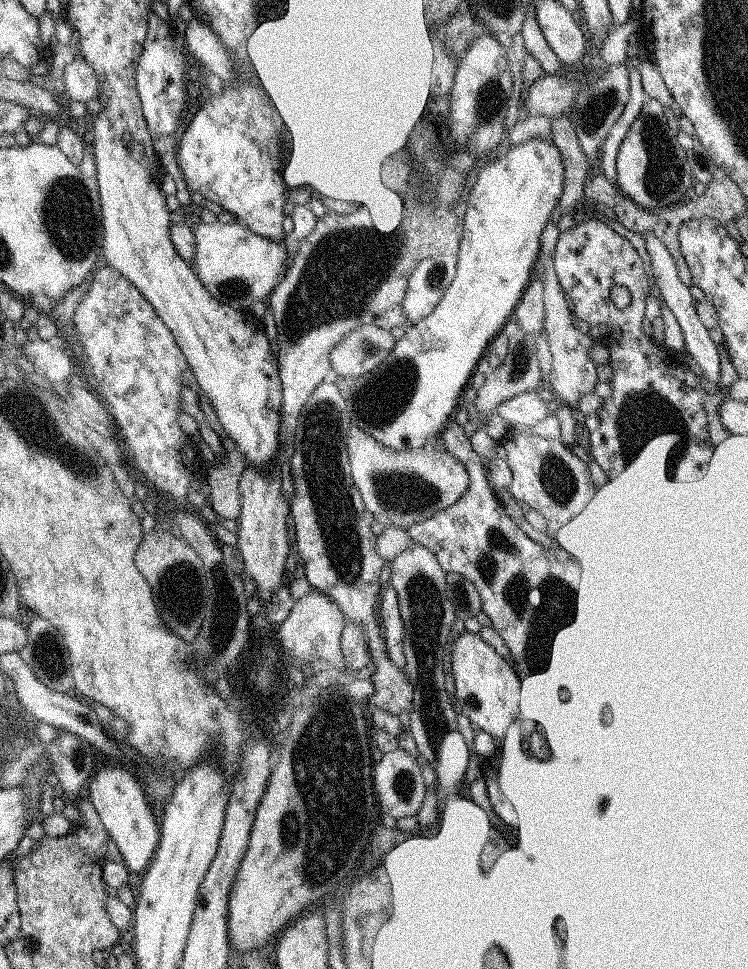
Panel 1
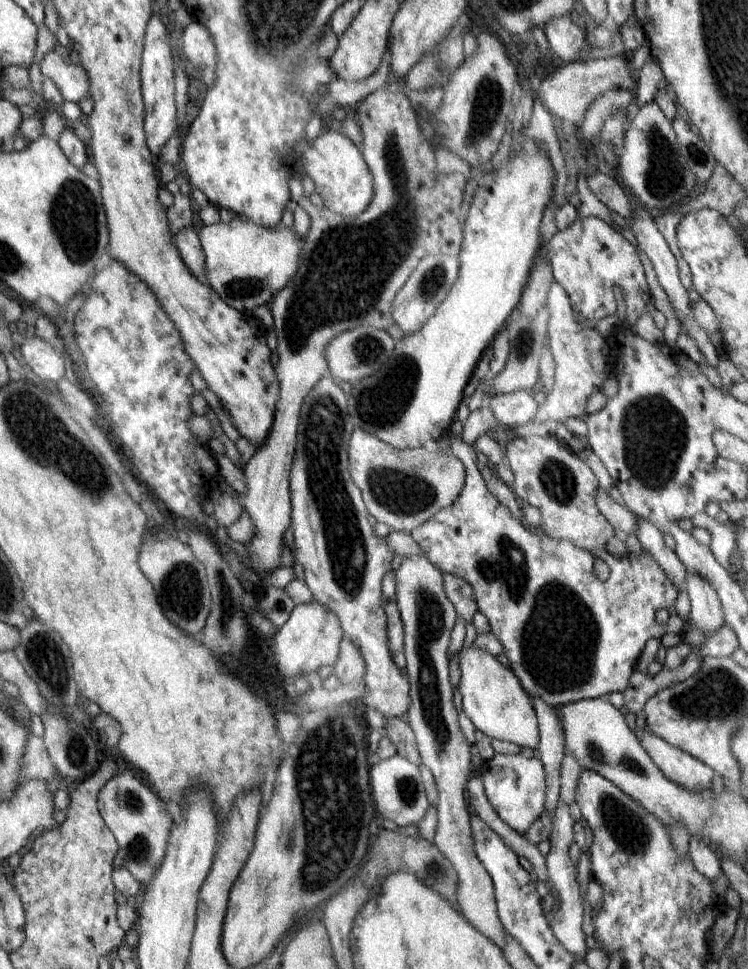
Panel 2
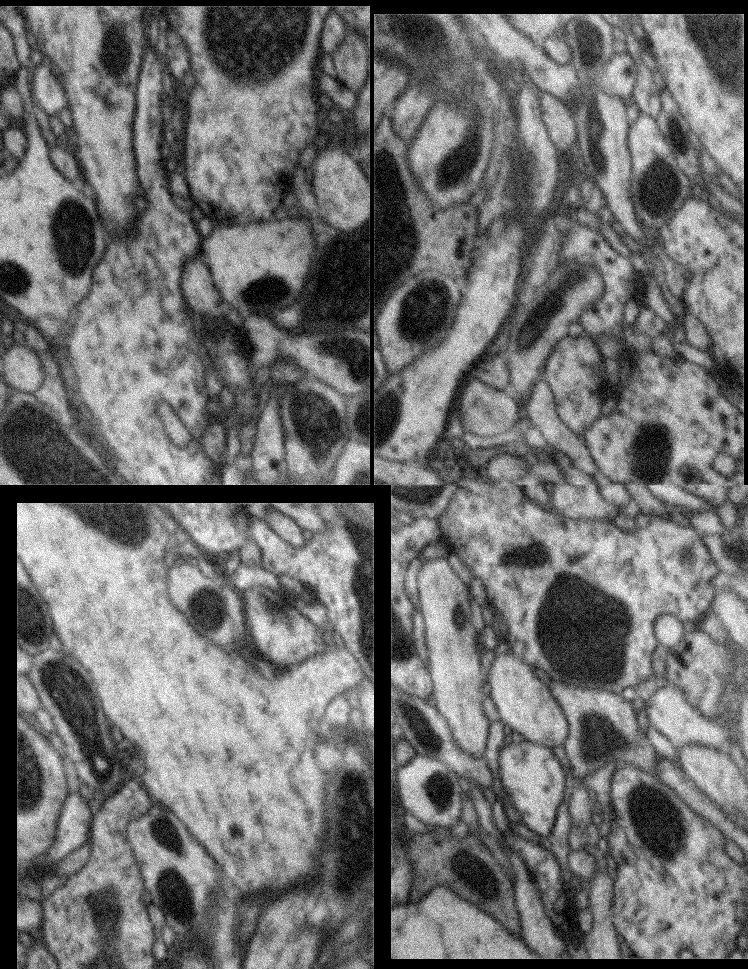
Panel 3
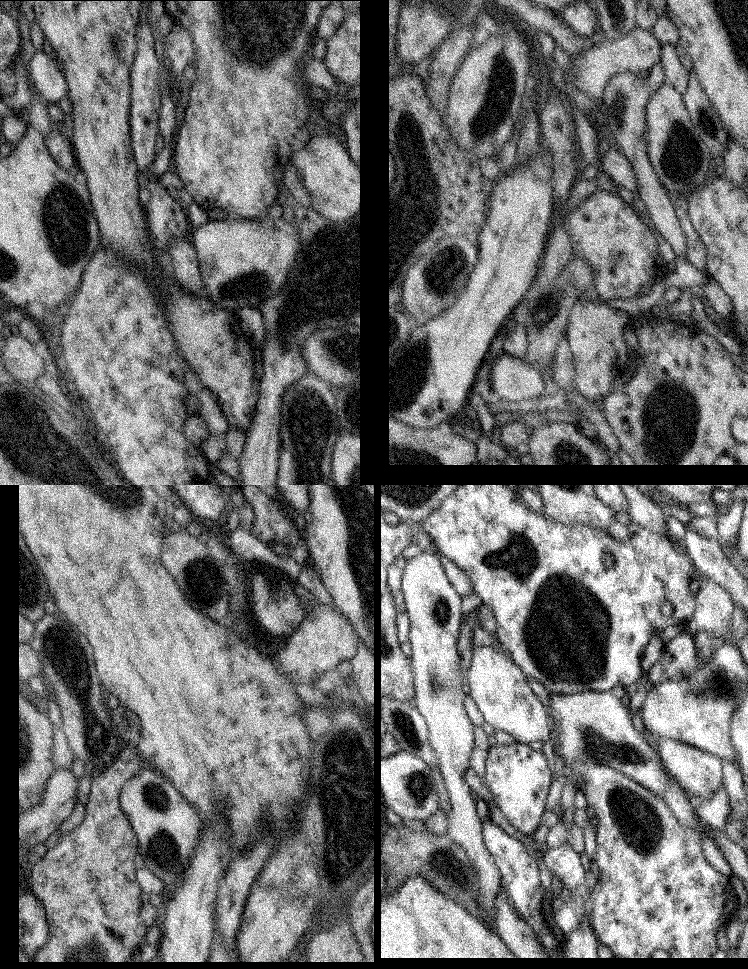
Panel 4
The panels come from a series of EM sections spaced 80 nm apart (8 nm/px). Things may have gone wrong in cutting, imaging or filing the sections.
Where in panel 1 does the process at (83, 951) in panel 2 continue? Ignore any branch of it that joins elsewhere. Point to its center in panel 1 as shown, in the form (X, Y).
(61, 892)

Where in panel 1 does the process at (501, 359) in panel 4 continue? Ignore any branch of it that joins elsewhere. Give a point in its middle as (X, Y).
(528, 409)

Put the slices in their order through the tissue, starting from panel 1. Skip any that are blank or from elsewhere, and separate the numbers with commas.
1, 2, 4, 3

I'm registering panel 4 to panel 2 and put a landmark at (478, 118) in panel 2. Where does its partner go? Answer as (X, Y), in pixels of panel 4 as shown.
(493, 98)

